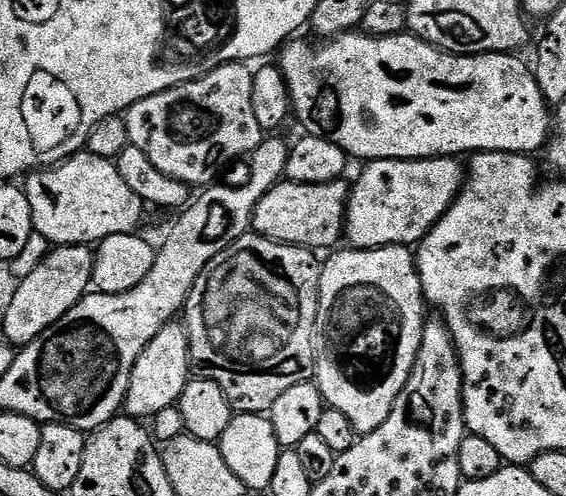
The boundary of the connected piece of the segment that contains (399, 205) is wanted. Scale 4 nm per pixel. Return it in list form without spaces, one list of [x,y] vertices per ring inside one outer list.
[[[455,157],[377,158],[351,183],[344,234],[349,247],[381,250],[383,246],[415,247],[432,229],[464,187],[466,170]]]

